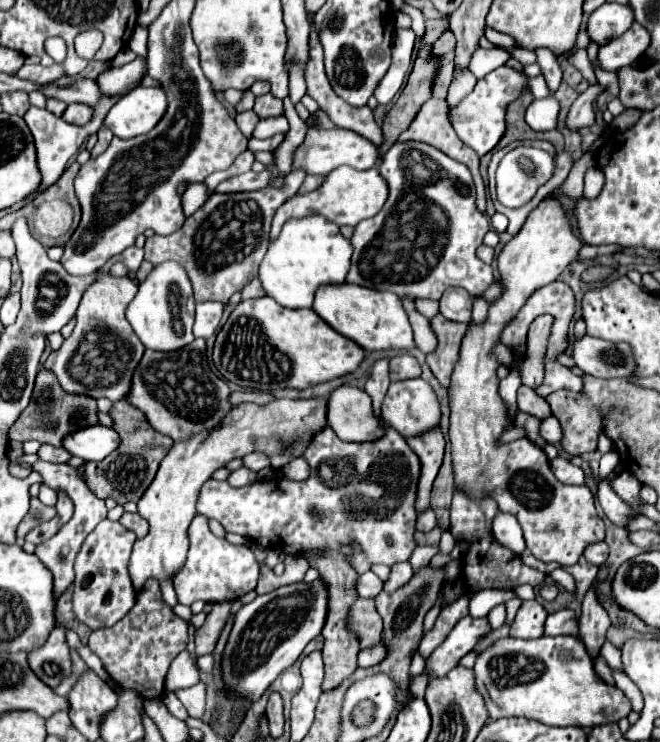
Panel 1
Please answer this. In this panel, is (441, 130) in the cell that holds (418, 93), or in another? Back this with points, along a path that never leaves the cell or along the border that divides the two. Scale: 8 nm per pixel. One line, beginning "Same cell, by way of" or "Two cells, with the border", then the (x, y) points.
Two cells, with the border (398, 141), (399, 136), (407, 130), (415, 116), (419, 113), (420, 107), (431, 97), (432, 83), (434, 82), (437, 68), (435, 58)

